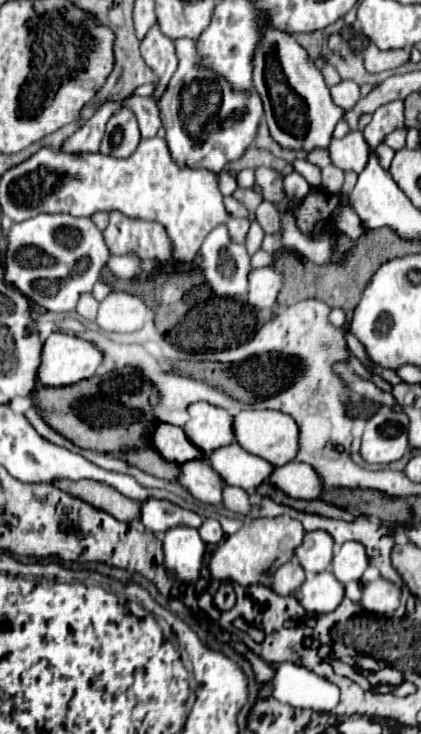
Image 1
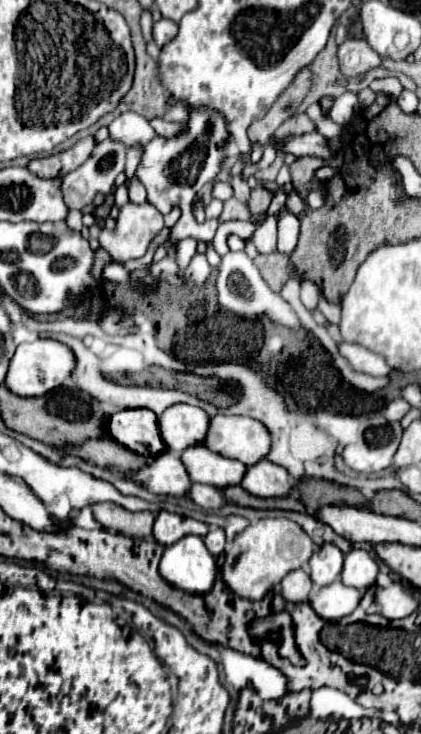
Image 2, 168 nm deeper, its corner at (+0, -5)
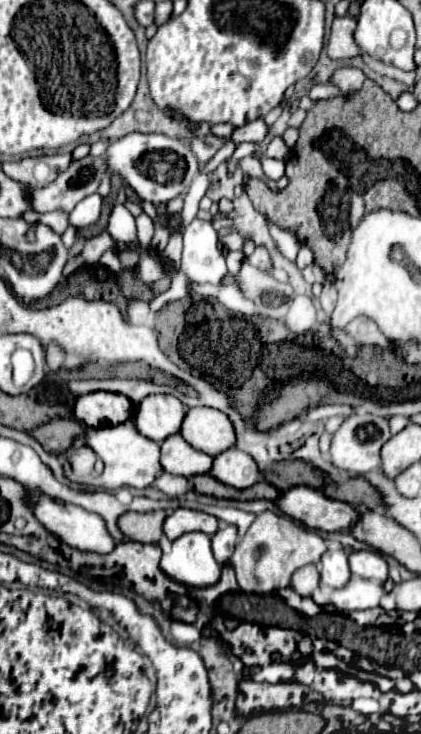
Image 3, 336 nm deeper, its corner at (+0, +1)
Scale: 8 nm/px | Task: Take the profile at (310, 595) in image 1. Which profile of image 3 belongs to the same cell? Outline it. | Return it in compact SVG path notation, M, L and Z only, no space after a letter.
M350 577L350 581L344 587L332 591L330 601L338 611L348 613L348 611L378 607L382 595L384 595L384 589L382 589L380 581Z

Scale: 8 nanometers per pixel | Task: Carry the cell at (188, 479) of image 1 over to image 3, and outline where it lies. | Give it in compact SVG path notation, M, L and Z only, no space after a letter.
M126 421L124 425L116 425L112 429L88 429L88 437L84 441L88 441L88 447L94 453L98 453L98 457L104 463L104 471L90 481L96 487L118 489L128 485L128 487L144 489L144 487L152 487L154 481L164 473L160 465L160 443L144 437L130 421Z

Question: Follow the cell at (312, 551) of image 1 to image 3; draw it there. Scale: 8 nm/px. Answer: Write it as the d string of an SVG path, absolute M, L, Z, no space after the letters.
M332 547L328 549L320 563L320 583L328 587L344 587L350 579L350 569L348 569L348 555L342 547Z

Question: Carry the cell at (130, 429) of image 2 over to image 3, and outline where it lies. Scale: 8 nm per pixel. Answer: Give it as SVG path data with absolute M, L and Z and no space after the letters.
M88 393L76 399L74 417L92 429L116 427L134 417L134 403L118 393Z

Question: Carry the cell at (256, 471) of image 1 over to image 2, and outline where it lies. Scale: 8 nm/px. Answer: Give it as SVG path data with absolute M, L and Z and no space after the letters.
M204 445L188 447L188 451L182 453L182 463L186 467L190 481L206 483L214 487L238 485L246 471L244 463L212 453Z

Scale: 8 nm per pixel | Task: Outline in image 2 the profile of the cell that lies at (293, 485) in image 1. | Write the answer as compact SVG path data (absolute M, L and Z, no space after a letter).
M262 459L246 467L240 487L256 497L284 497L294 489L294 483L284 467Z

